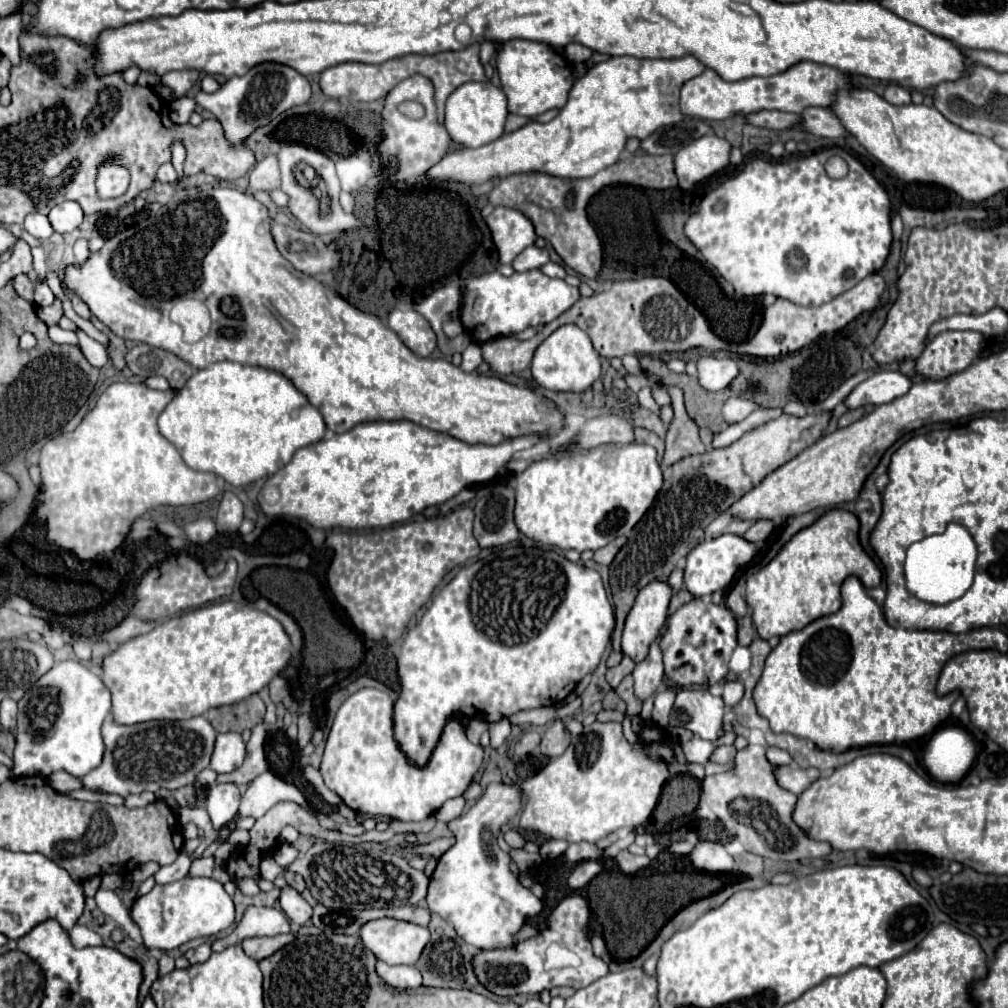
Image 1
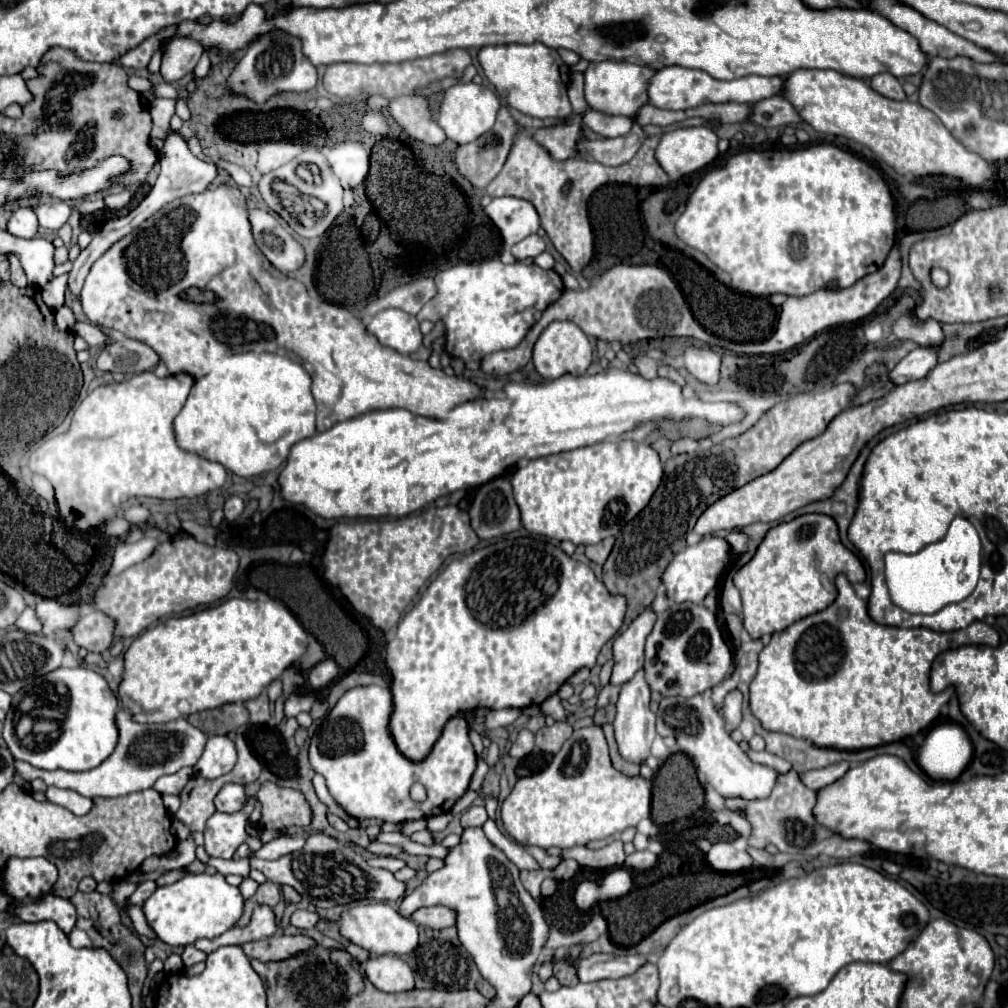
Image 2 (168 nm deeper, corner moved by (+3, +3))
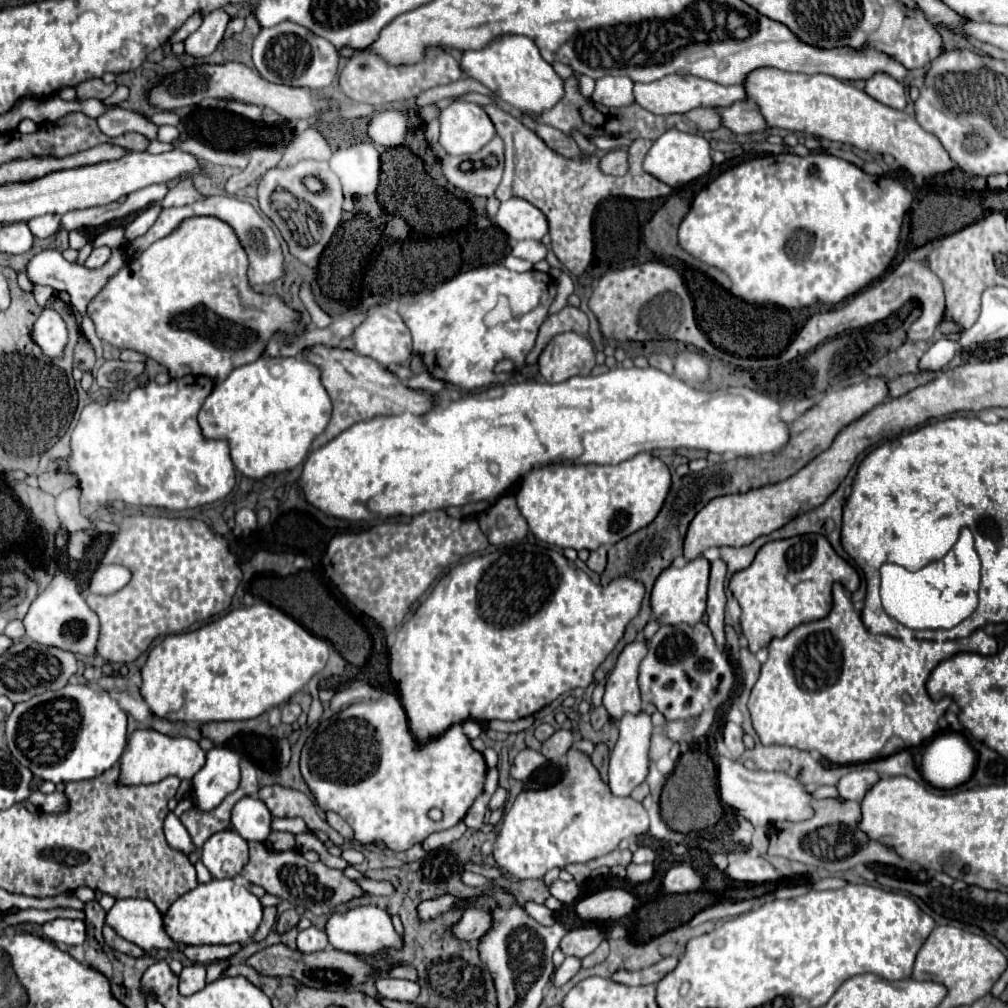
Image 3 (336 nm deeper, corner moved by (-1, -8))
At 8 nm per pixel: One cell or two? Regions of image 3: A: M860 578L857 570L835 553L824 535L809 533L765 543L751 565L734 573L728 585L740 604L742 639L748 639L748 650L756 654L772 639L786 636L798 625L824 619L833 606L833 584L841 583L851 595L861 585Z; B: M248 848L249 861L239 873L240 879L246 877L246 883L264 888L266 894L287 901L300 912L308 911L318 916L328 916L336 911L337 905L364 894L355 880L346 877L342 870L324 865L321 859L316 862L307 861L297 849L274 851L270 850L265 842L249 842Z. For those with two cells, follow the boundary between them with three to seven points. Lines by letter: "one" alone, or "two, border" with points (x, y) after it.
A: one
B: one

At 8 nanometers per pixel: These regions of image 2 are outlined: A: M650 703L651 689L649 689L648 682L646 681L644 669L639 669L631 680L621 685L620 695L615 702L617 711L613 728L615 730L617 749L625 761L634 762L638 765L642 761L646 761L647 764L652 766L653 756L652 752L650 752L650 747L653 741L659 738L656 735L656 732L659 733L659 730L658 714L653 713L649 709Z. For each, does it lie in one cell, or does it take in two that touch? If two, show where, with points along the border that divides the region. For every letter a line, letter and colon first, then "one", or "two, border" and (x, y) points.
A: one

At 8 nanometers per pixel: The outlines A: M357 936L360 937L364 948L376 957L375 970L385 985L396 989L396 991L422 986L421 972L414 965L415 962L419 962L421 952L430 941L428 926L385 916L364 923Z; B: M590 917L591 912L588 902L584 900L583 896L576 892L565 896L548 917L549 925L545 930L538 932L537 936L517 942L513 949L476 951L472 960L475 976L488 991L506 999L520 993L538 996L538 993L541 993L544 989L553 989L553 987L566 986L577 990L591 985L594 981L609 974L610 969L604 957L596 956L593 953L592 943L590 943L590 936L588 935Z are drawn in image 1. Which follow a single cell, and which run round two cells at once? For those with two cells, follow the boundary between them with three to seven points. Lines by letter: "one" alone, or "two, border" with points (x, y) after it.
A: two, border (377, 960), (382, 960), (388, 964), (410, 964), (413, 966)
B: one

